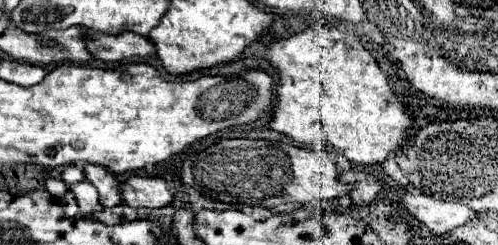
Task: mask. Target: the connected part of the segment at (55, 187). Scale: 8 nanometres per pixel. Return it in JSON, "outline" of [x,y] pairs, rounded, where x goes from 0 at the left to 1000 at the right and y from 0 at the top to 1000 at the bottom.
{"outline":[[[94,731],[94,747],[90,747],[90,771],[94,771],[98,788],[106,788],[106,804],[122,812],[122,804],[137,776],[137,763],[129,743],[110,739],[110,731]]]}

